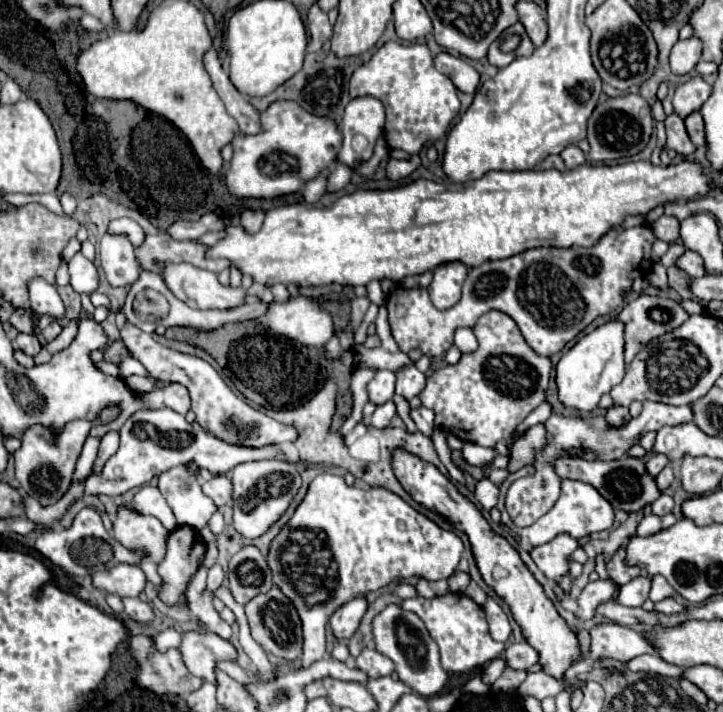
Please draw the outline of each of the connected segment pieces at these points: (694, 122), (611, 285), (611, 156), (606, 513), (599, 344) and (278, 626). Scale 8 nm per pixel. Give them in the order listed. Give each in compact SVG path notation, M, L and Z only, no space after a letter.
M693 112L685 118L685 128L689 132L689 138L695 146L707 146L707 140L705 140L705 122L703 122L703 116L699 112Z
M649 226L613 228L593 248L533 248L505 260L489 260L469 270L463 296L449 310L437 310L429 302L425 288L397 286L385 300L393 338L405 352L421 348L423 354L435 358L449 350L457 328L473 328L485 312L501 310L515 320L523 338L539 356L557 354L595 318L617 312L627 302L633 292L633 272L639 266L653 264L653 242L655 234Z
M639 94L609 98L603 104L599 104L589 118L589 132L587 132L587 140L591 144L589 158L593 162L631 158L647 146L651 130L653 130L653 116L651 106L647 104L645 98L641 98Z
M561 480L561 496L555 502L555 506L541 516L531 528L517 528L519 534L519 544L523 550L533 550L535 546L547 544L551 542L555 536L559 534L569 534L575 540L587 538L591 532L599 532L599 530L607 530L613 526L613 506L609 500L605 500L593 486L589 486L587 482L577 482L577 480Z
M607 322L595 328L591 334L585 334L567 354L561 356L557 364L557 396L559 402L569 410L579 410L589 414L597 410L599 398L621 382L625 376L623 364L623 326L621 322Z
M273 586L267 594L259 594L251 598L245 604L245 614L247 614L253 640L265 652L273 654L279 660L287 660L287 662L295 662L301 656L301 646L303 646L301 620L297 618L297 610L293 610L293 604L281 594L281 590L277 590L277 586Z

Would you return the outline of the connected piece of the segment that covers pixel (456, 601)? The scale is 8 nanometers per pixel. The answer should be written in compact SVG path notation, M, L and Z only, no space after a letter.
M447 594L431 600L417 596L411 600L403 600L401 608L415 612L425 622L431 638L441 650L441 664L447 672L467 672L475 666L483 666L489 660L497 658L505 648L503 642L495 642L489 636L483 608L465 594Z

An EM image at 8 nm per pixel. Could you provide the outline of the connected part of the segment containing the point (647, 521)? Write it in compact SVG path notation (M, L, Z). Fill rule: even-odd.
M649 514L649 516L643 516L643 520L639 522L637 526L637 534L641 536L649 536L649 534L655 534L657 530L663 530L663 528L669 528L671 524L675 524L677 518L673 514L667 514L663 518L655 516L655 514Z

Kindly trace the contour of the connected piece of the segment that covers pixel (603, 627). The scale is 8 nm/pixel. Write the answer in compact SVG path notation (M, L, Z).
M603 622L589 630L591 634L591 658L613 658L617 662L629 662L635 656L651 654L653 648L645 640L643 634L615 624L615 622Z

